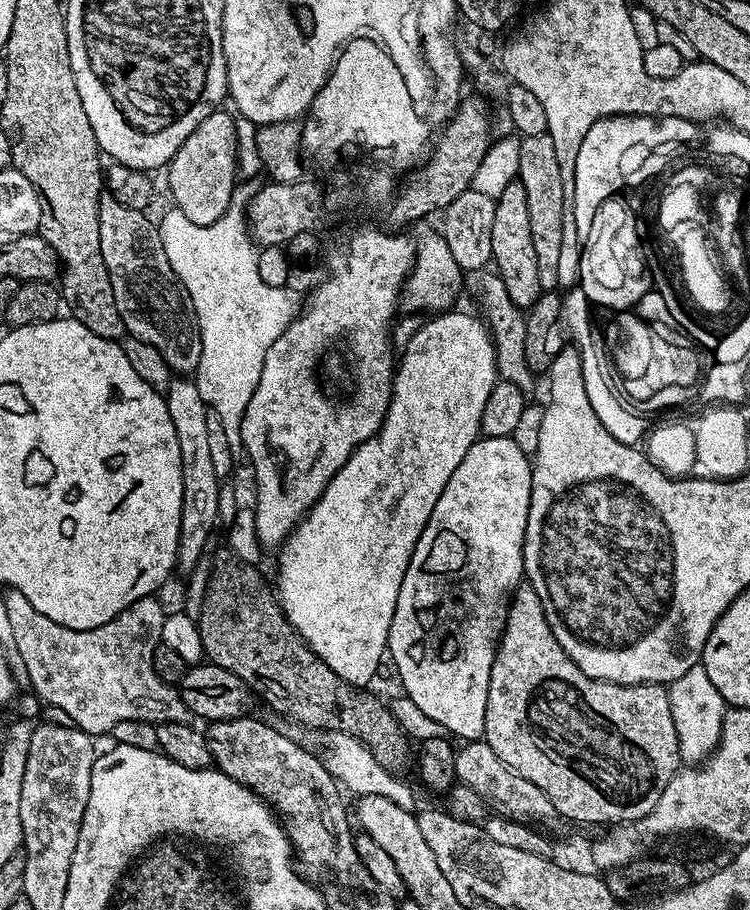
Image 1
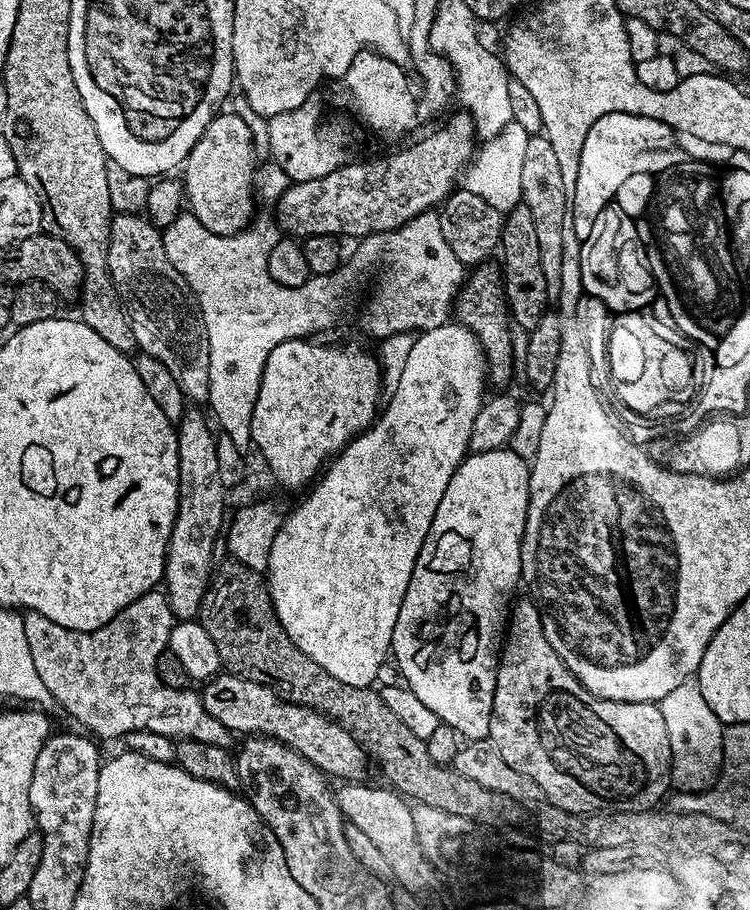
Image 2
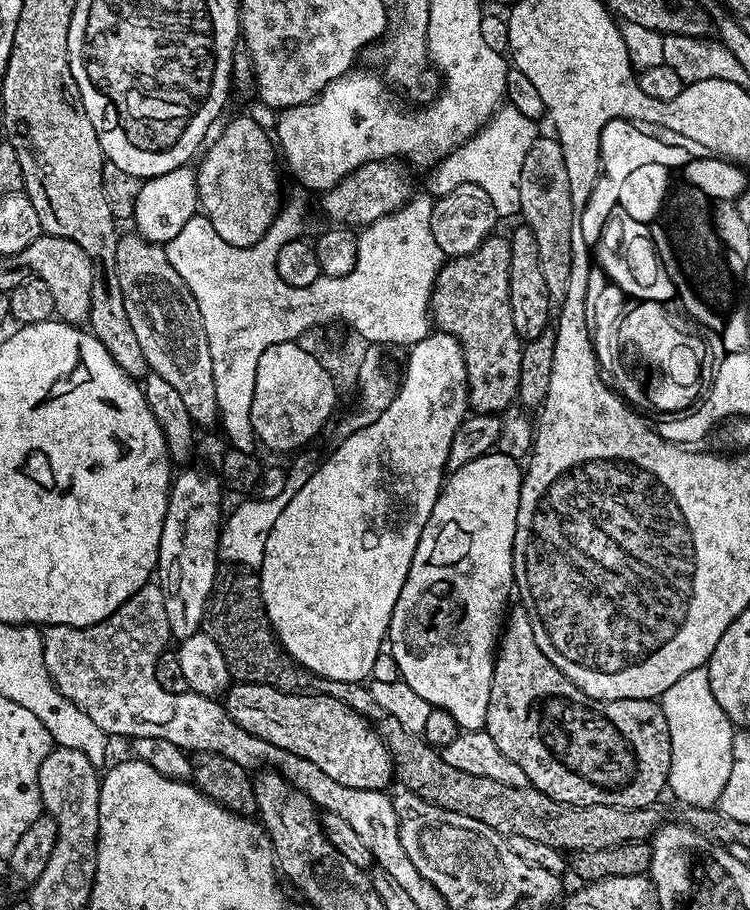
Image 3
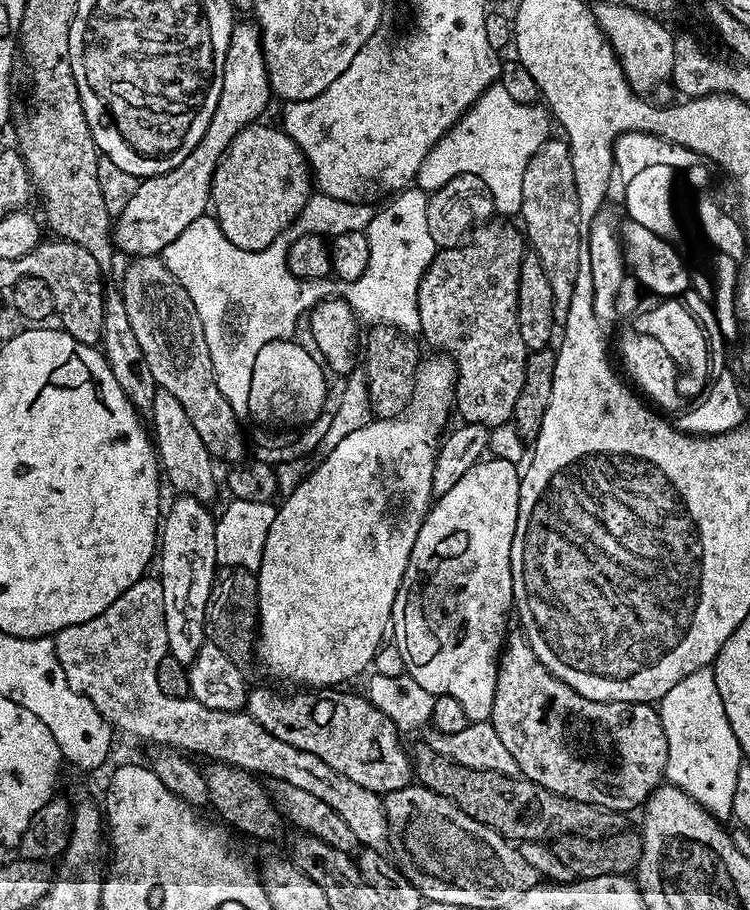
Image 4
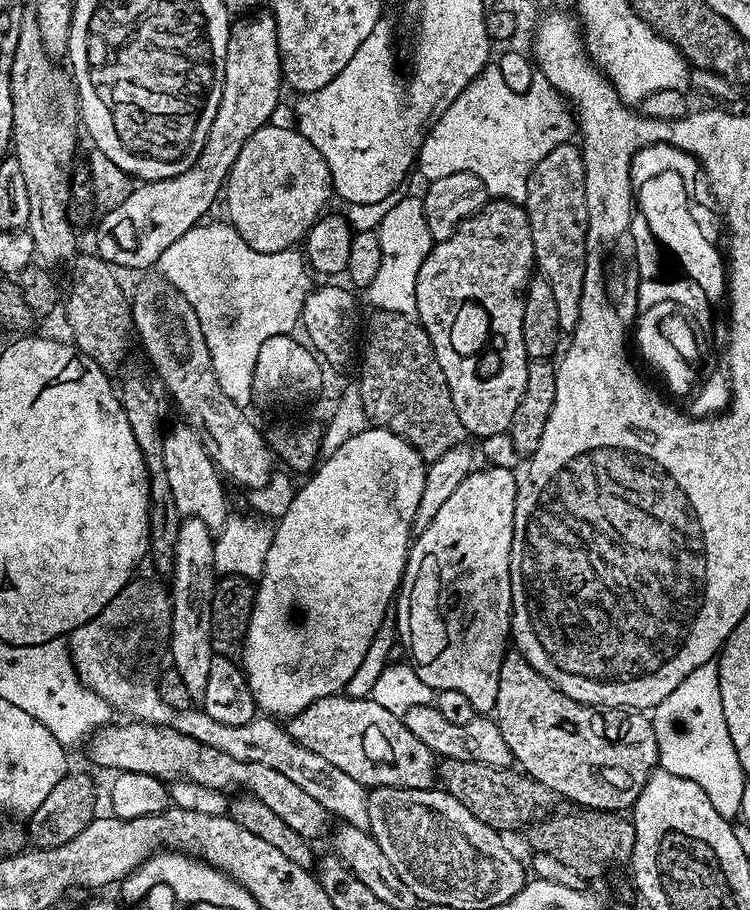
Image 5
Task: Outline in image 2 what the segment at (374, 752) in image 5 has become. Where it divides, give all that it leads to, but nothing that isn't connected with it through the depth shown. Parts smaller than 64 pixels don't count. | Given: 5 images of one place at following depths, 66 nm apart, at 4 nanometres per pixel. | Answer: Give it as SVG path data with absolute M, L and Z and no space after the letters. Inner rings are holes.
M217 674L201 688L204 689L199 689L198 695L202 706L206 706L206 710L210 714L214 714L214 718L218 718L218 722L222 722L222 726L226 726L229 732L233 734L248 732L244 734L259 734L278 740L287 748L294 749L296 753L302 754L307 761L311 762L326 776L333 779L336 777L337 780L342 782L356 782L365 777L363 774L366 770L366 762L368 763L367 752L353 739L352 733L345 730L335 720L329 719L328 716L324 716L310 707L288 702L273 688L267 688L253 680L238 678L231 674Z

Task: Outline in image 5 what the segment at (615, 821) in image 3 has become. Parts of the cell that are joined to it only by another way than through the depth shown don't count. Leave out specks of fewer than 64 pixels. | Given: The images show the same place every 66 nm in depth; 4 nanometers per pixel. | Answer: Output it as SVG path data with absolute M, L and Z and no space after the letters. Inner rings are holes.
M444 758L438 764L438 780L443 791L458 798L458 802L462 802L462 806L466 806L466 810L470 810L470 814L478 818L478 822L495 828L501 834L508 834L511 828L522 827L523 829L533 823L532 788L534 789L534 781L531 776L515 767L495 768L486 766L482 762Z

